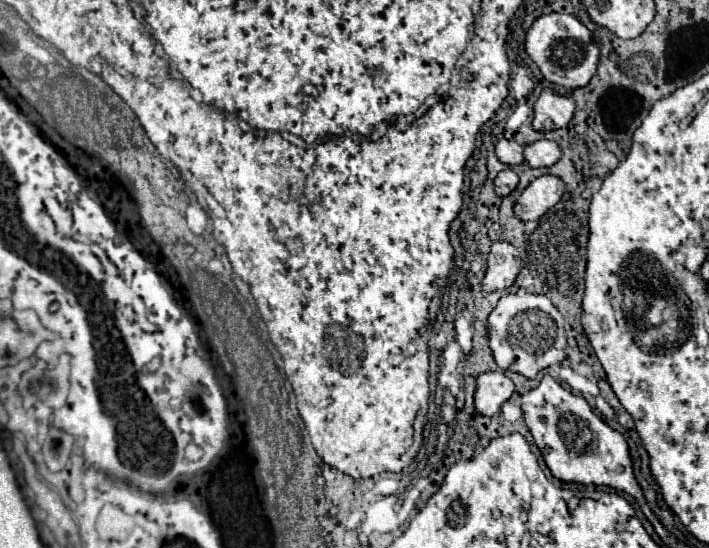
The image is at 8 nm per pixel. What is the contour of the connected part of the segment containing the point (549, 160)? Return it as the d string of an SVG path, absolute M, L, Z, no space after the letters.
M542 139L542 141L526 145L524 155L526 155L526 163L530 167L550 167L560 159L562 151L554 141Z

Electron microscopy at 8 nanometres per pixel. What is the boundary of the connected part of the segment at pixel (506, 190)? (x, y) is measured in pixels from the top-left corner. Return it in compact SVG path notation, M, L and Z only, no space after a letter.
M504 169L496 175L494 179L494 187L496 187L496 195L500 197L506 197L510 195L518 185L518 175L512 171L512 169Z

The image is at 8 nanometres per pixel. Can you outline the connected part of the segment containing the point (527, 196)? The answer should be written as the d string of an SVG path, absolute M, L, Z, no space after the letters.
M542 175L530 181L524 193L514 203L514 215L520 221L540 219L550 207L554 207L564 193L564 183L554 175Z

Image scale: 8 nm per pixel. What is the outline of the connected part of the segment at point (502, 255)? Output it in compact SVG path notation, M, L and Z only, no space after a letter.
M494 241L488 253L488 269L482 281L484 291L508 289L520 271L518 251L508 241Z

